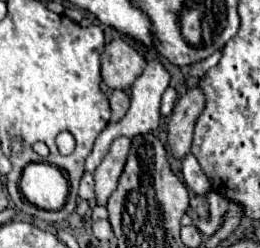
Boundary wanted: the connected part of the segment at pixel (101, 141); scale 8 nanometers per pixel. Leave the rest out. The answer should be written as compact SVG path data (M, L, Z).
M149 59L147 61L147 67L143 71L141 77L137 77L133 89L131 89L131 109L127 111L127 115L119 121L119 123L109 123L101 135L95 139L95 145L93 145L93 151L89 153L89 157L85 159L85 171L87 173L93 173L97 169L97 165L103 161L103 157L107 155L111 143L119 137L119 135L125 135L125 137L135 137L135 135L143 135L143 133L149 133L153 129L157 129L159 125L159 117L161 117L161 97L165 93L165 89L169 87L169 73L167 69L157 61L157 59Z

